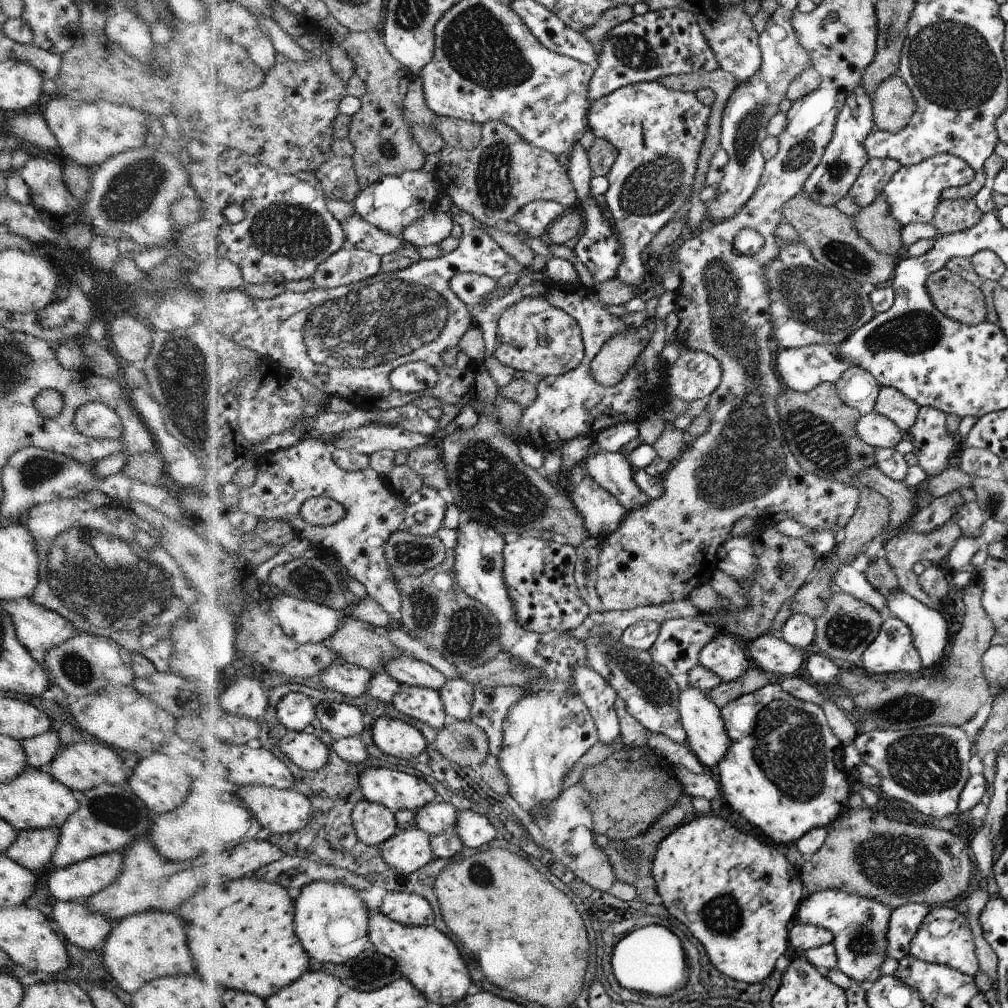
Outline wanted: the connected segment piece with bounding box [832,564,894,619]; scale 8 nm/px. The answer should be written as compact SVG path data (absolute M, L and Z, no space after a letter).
M842 564L834 574L832 574L833 591L842 591L856 598L867 602L875 607L881 615L887 618L894 618L894 614L888 608L887 596L880 594L871 582L866 578L864 572L856 571L852 565Z

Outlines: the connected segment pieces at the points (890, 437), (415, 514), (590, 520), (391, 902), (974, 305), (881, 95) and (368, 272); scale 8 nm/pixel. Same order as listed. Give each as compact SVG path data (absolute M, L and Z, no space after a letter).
M868 413L858 422L859 437L875 448L894 448L906 435L892 419L878 413Z
M425 486L407 501L408 518L402 531L416 536L434 536L445 526L449 504L436 488Z
M580 461L570 472L562 472L560 470L557 477L557 484L560 487L558 490L562 494L566 494L568 500L576 506L578 514L583 518L584 528L589 537L600 540L605 539L612 532L616 532L624 524L624 520L630 516L630 511L627 507L624 507L622 503L618 502L615 496L612 496L610 492L604 490L598 482L594 482L588 476L586 468L580 464Z
M390 892L380 907L382 914L390 916L402 926L432 926L436 924L436 914L432 904L420 894L410 892Z
M947 267L928 275L927 291L936 308L952 320L968 325L987 320L986 300L980 287Z
M899 74L888 78L871 98L874 106L875 128L886 132L900 132L908 126L918 103L911 87Z
M360 247L343 248L320 265L314 282L318 289L338 289L378 276L383 270L383 257Z

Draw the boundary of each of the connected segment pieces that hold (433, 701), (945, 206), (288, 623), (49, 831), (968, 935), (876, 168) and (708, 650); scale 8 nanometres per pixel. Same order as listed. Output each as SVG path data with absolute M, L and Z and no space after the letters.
M404 684L402 692L394 698L392 704L402 714L407 714L438 730L442 730L447 725L448 712L441 691L434 688Z
M941 199L936 209L933 225L941 235L968 230L982 220L983 212L973 199L953 200Z
M294 595L271 596L271 611L288 636L300 644L324 643L340 630L348 613Z
M59 828L30 829L17 831L16 840L4 854L34 873L49 870L52 854L58 846Z
M943 904L930 908L928 917L924 918L915 938L912 938L910 953L924 962L950 966L972 977L975 977L980 970L979 958L976 958L975 953L975 937L970 923L960 912Z
M870 156L858 180L849 190L849 195L861 208L870 206L876 200L876 197L882 194L884 186L892 180L892 177L899 172L900 168L902 168L902 165L897 160L872 158Z
M721 630L700 650L699 665L718 674L722 682L738 680L753 665L745 644L739 638Z

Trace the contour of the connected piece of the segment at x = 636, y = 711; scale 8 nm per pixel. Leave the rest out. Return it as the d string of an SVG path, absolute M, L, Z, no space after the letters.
M587 618L583 625L590 631L590 636L583 640L584 646L586 646L587 664L602 678L605 678L610 686L613 686L618 697L624 699L627 711L649 733L662 734L676 744L684 744L687 734L682 728L680 714L678 714L680 688L673 680L673 676L668 674L668 670L654 664L648 651L632 650L630 646L624 645L624 642L615 639L610 632L613 627L611 624L599 624L599 622Z

